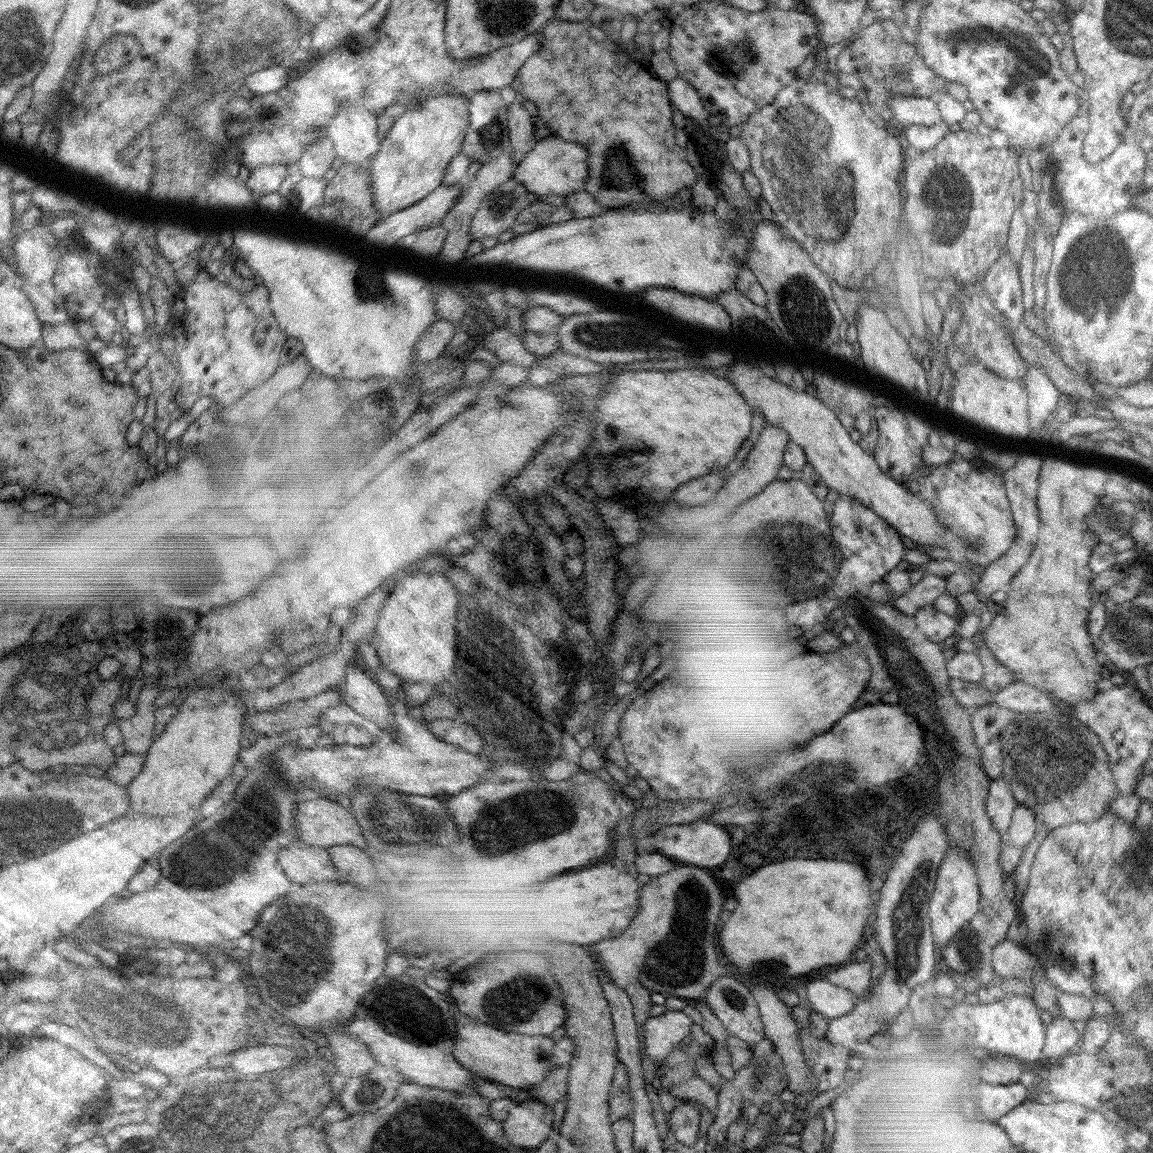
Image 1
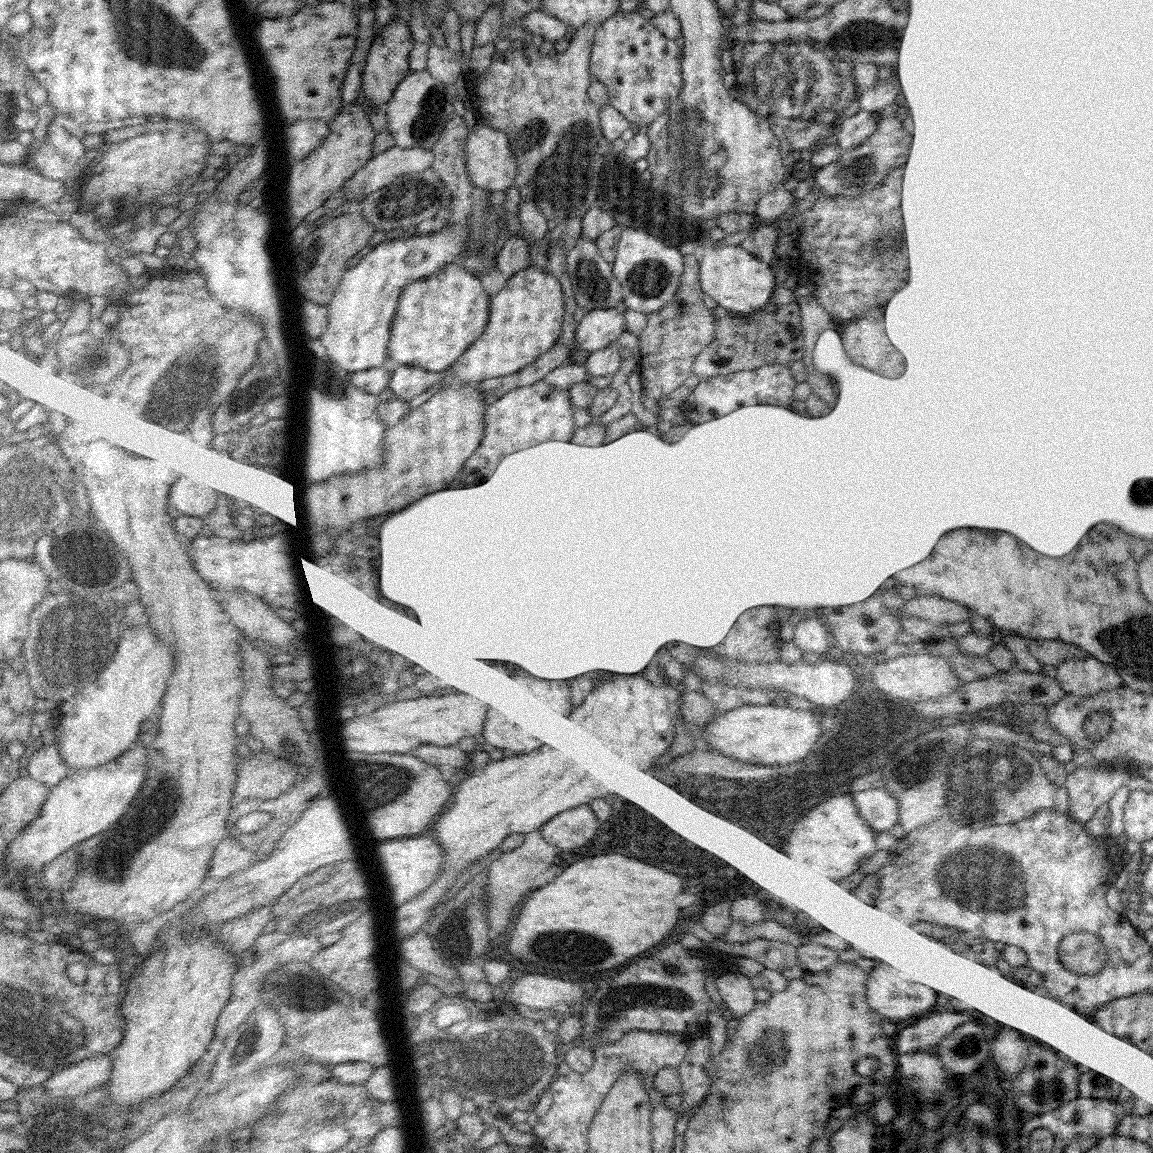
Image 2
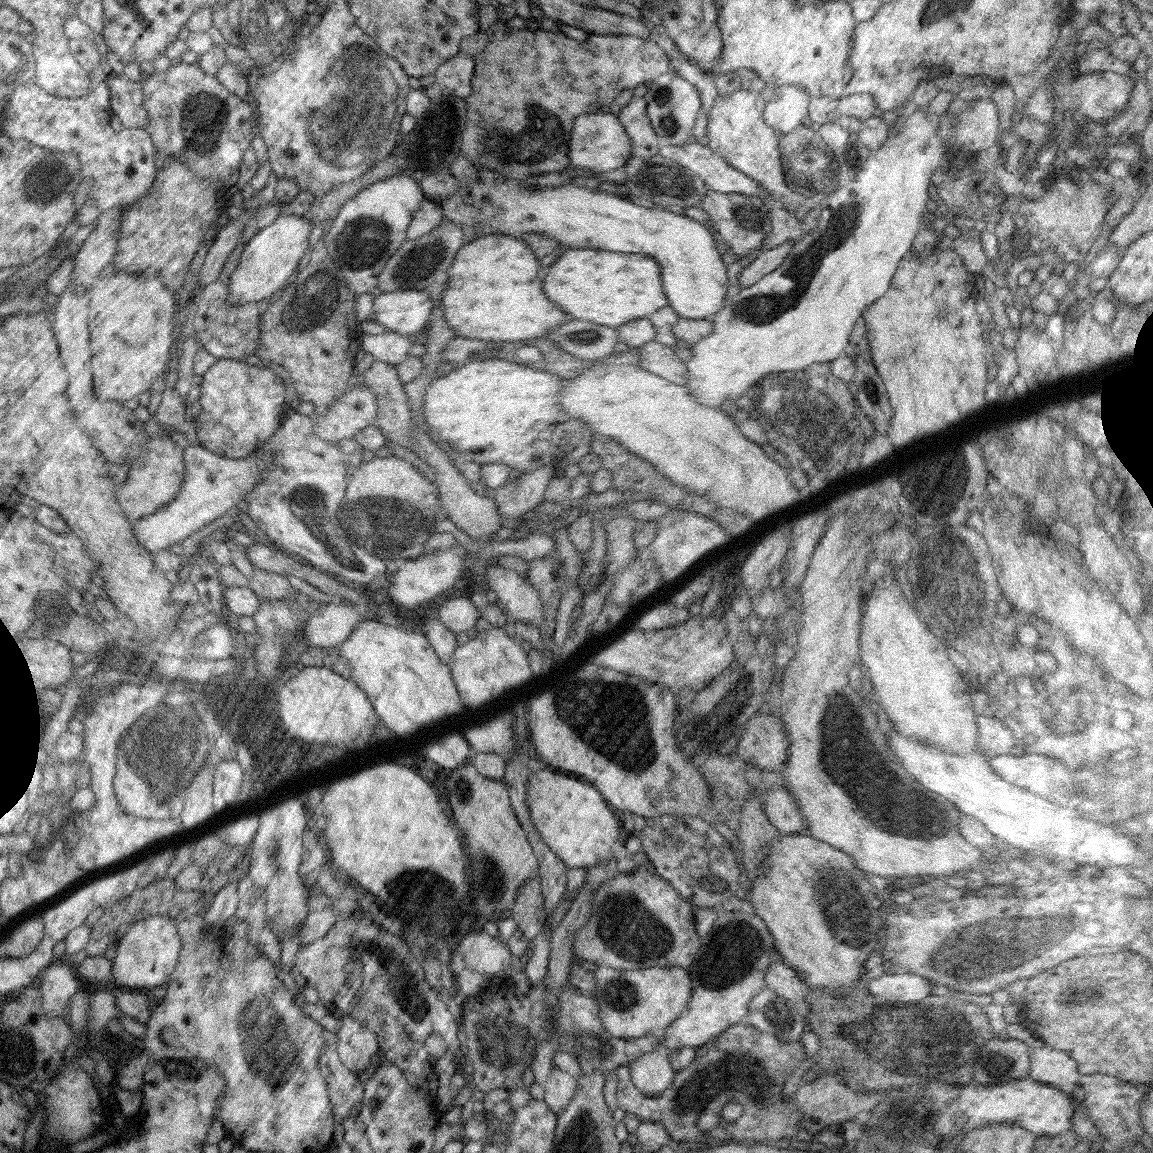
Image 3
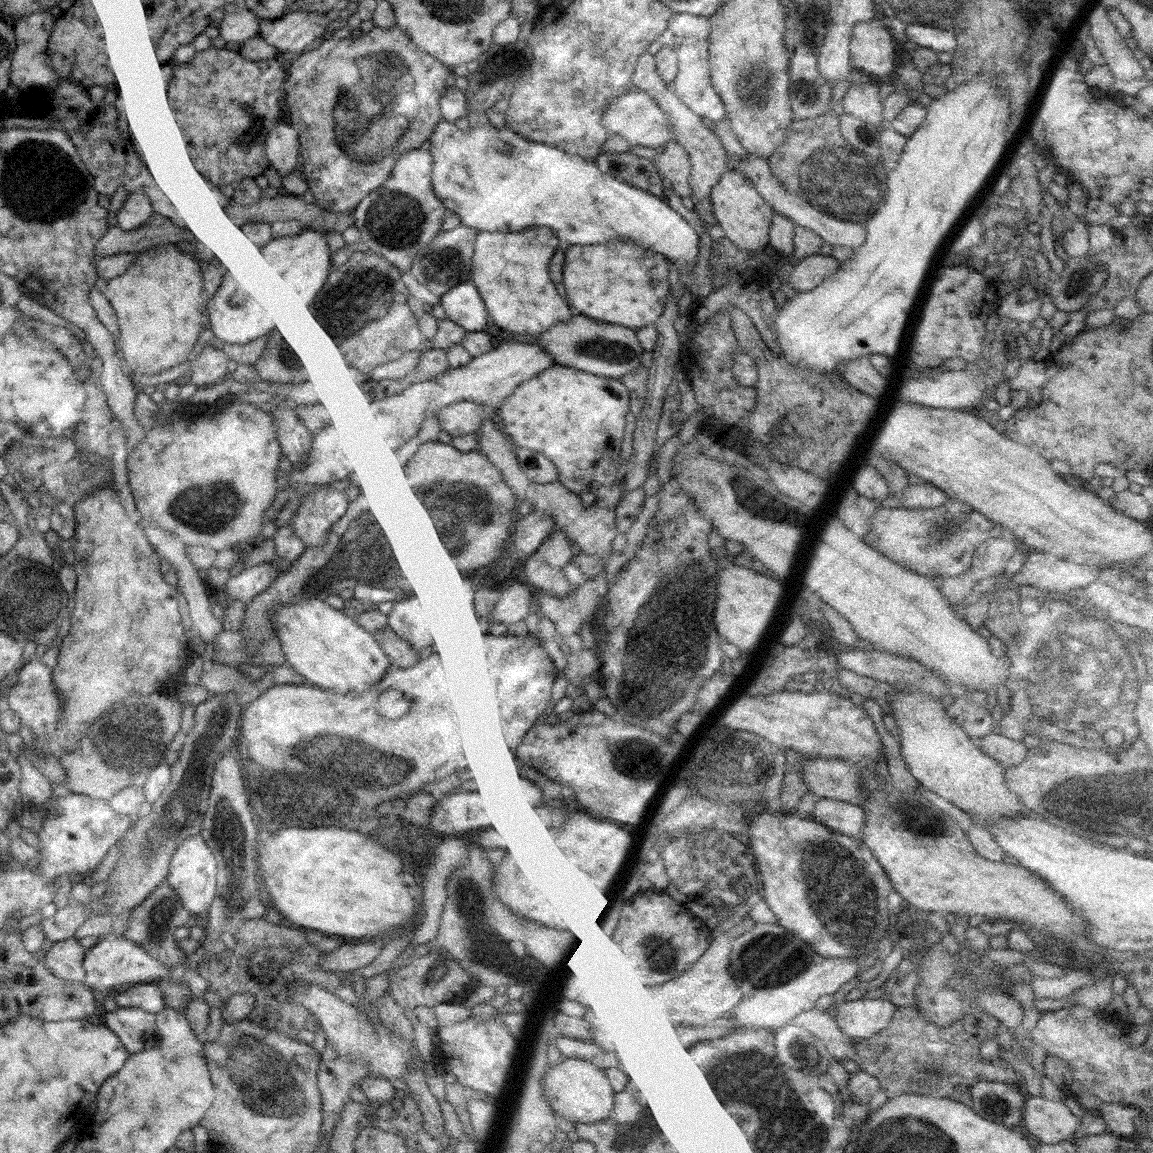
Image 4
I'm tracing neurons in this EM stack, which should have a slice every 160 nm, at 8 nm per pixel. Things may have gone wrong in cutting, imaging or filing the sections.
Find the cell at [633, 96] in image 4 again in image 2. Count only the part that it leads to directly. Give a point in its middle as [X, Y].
[492, 163]

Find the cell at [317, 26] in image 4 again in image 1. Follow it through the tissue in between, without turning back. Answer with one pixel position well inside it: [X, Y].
[906, 111]

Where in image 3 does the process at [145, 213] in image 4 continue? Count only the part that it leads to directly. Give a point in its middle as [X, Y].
[123, 163]

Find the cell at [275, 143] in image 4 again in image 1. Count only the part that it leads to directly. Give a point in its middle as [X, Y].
[906, 282]

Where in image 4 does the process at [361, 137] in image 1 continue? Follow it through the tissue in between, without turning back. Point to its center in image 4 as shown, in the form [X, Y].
[849, 3]

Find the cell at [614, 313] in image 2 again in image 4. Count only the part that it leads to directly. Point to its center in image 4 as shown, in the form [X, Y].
[463, 306]

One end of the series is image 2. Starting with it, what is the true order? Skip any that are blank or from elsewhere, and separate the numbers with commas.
2, 3, 1, 4

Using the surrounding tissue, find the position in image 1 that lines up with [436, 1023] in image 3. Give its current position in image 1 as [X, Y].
[740, 1091]

